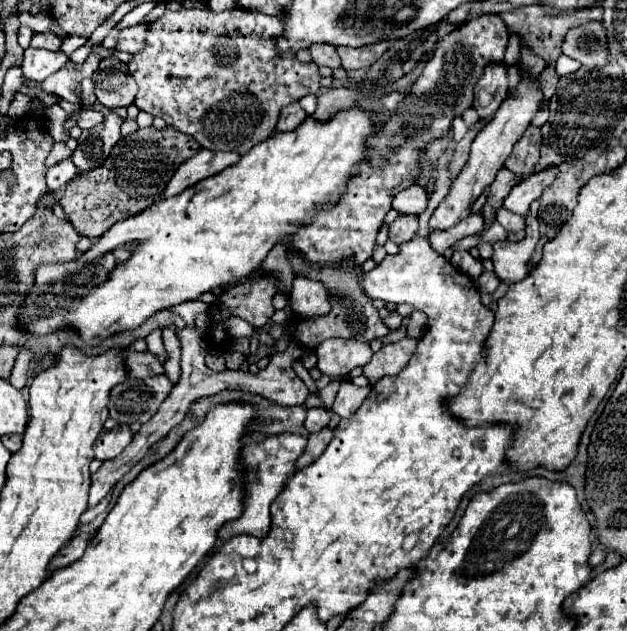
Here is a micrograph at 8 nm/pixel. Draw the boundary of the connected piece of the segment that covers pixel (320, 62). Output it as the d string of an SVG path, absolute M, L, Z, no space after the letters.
M313 44L313 48L309 50L313 56L313 62L317 66L329 66L331 70L341 68L341 58L337 56L337 50L329 44Z

